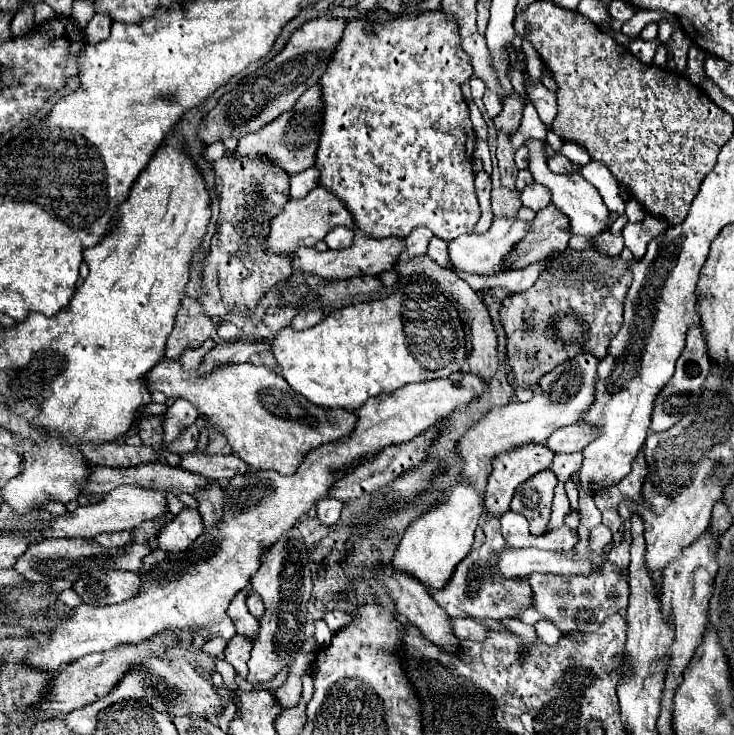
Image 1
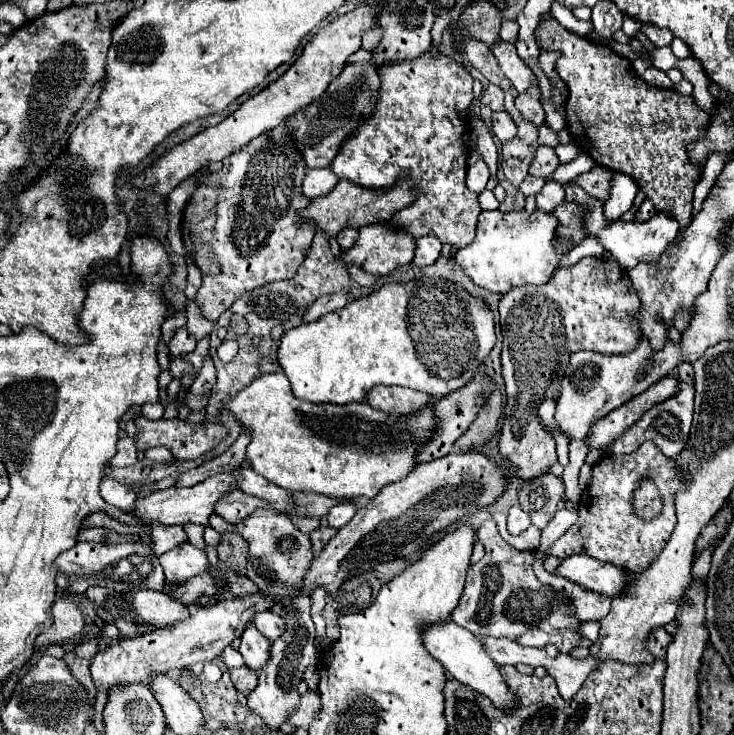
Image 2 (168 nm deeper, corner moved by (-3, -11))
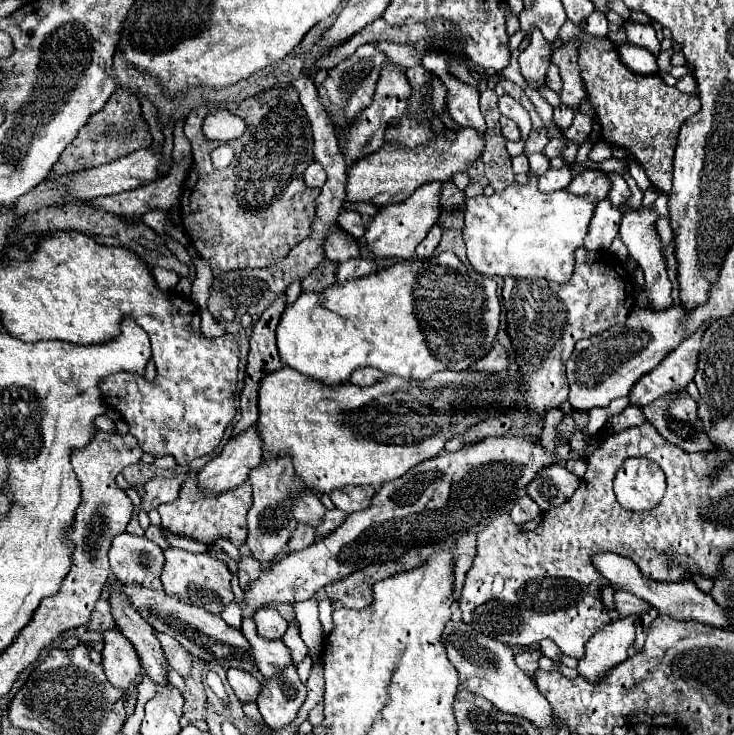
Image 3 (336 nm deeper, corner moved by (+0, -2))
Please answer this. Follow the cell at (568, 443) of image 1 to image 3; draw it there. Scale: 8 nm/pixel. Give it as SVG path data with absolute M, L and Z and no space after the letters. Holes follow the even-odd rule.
M695 330L691 338L685 338L667 358L649 374L645 374L631 390L629 398L635 404L649 404L667 392L683 390L695 376L697 370L697 356L701 350L705 330Z

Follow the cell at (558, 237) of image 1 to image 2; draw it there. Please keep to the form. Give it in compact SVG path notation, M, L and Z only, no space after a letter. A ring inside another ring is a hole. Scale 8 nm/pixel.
M562 203L560 207L554 209L554 217L558 219L558 229L556 229L556 243L570 243L572 247L578 245L584 239L582 233L582 209L576 203Z

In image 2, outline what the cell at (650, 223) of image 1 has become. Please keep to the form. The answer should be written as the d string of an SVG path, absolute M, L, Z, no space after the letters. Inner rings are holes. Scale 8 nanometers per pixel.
M570 185L566 189L566 201L568 203L578 203L580 207L586 207L584 213L584 233L586 237L596 237L598 243L616 257L616 261L620 263L622 269L632 269L636 267L636 263L644 261L658 261L658 257L662 255L662 251L668 247L668 243L676 237L680 225L678 221L674 221L670 215L666 213L656 213L654 217L650 217L648 221L608 221L604 217L604 203L600 199L594 199L592 195L586 195L586 191L582 191L580 187Z

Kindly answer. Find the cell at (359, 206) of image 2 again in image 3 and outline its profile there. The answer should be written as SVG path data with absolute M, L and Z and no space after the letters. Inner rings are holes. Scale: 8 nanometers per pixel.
M437 118L433 120L433 130L437 132L435 142L415 146L415 150L407 150L405 146L399 146L399 142L385 142L379 152L373 152L371 156L365 156L357 164L353 164L347 170L347 200L371 202L375 206L399 204L427 182L451 182L453 174L467 172L485 148L485 140L473 126L455 130L453 140L449 140L447 134L443 134L443 122L439 122Z

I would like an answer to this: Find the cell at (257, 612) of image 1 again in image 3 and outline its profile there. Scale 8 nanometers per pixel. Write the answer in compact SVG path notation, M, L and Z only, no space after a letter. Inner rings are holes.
M275 608L257 610L253 616L257 624L257 634L267 640L281 640L287 632L287 620Z

